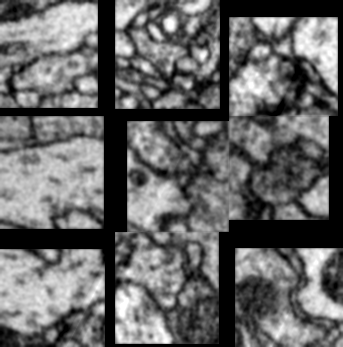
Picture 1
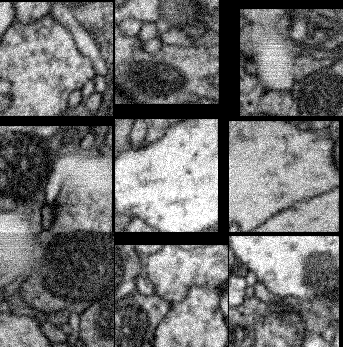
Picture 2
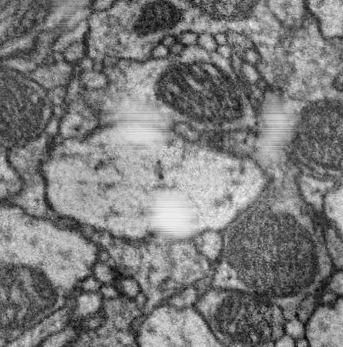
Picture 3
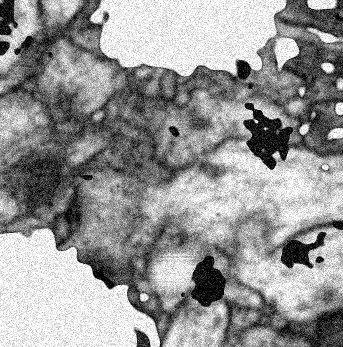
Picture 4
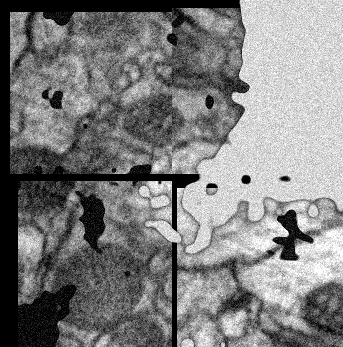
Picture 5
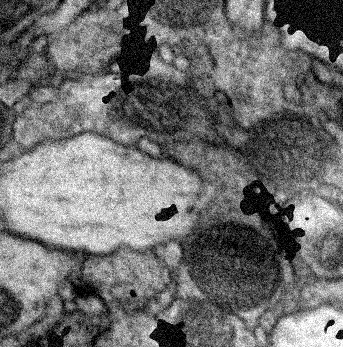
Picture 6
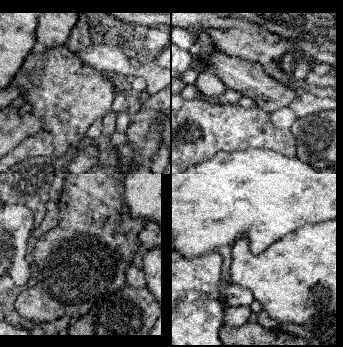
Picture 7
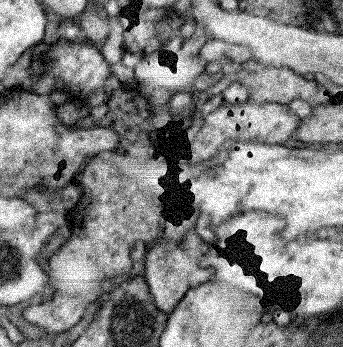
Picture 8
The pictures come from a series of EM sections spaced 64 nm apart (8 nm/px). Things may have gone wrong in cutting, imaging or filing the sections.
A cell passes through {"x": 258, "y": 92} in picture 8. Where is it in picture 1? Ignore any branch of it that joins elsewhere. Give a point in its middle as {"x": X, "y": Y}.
{"x": 50, "y": 76}

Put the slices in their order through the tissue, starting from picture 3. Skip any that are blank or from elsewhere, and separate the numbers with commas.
3, 6, 5, 2, 7, 4, 1, 8

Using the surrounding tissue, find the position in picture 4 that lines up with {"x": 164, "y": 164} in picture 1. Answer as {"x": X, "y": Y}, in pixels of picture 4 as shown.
{"x": 190, "y": 159}

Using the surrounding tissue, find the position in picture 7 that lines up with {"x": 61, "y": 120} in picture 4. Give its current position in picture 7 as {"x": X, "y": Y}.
{"x": 59, "y": 133}

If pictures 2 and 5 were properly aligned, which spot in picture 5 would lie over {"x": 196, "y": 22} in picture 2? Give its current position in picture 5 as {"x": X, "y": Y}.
{"x": 195, "y": 63}

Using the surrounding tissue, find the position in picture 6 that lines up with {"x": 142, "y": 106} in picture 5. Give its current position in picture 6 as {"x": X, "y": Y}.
{"x": 161, "y": 87}

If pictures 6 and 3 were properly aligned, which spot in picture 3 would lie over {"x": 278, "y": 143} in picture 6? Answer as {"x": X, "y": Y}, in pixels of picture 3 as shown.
{"x": 318, "y": 132}

